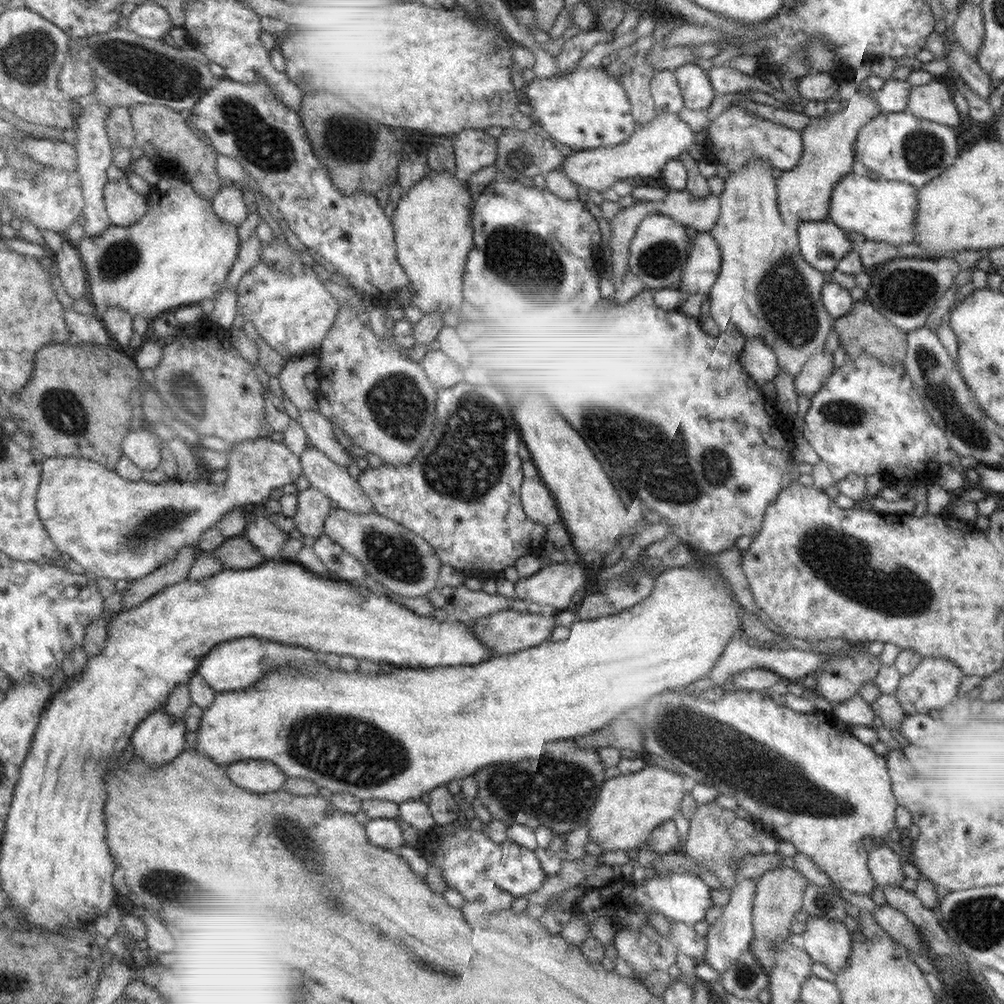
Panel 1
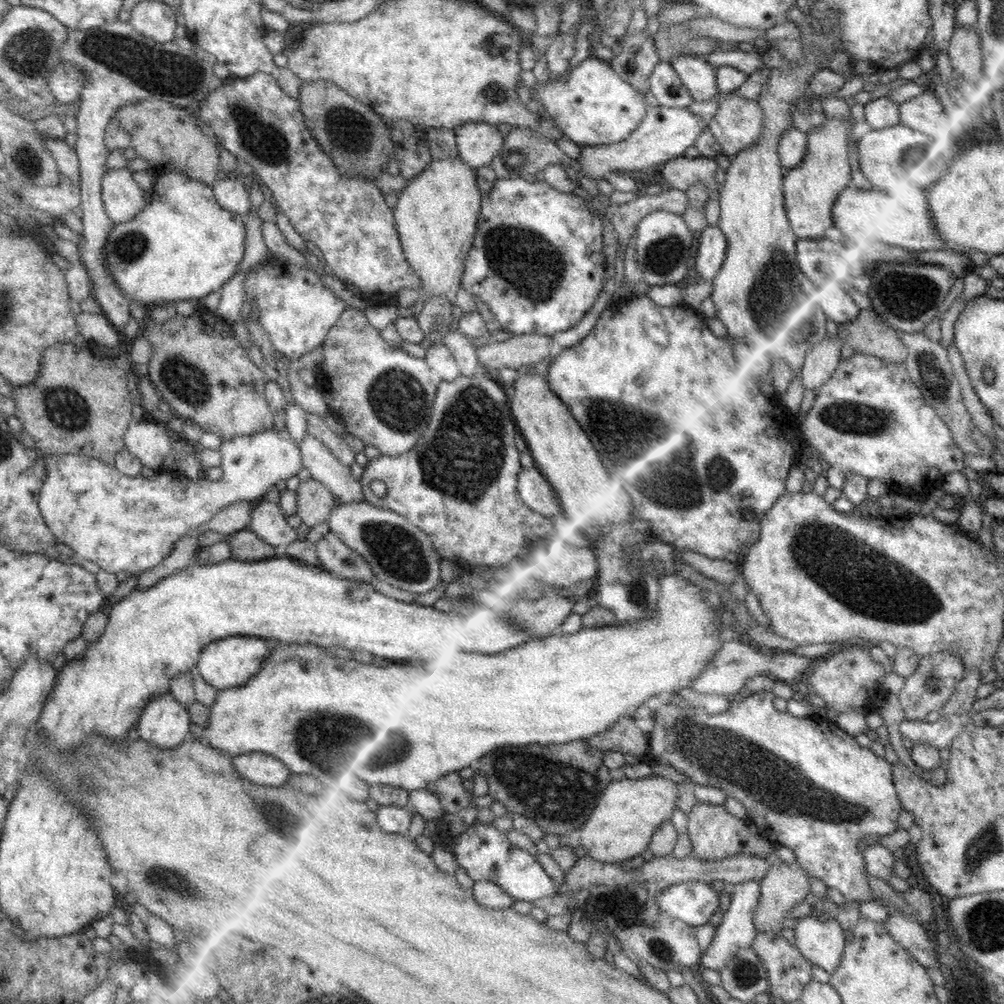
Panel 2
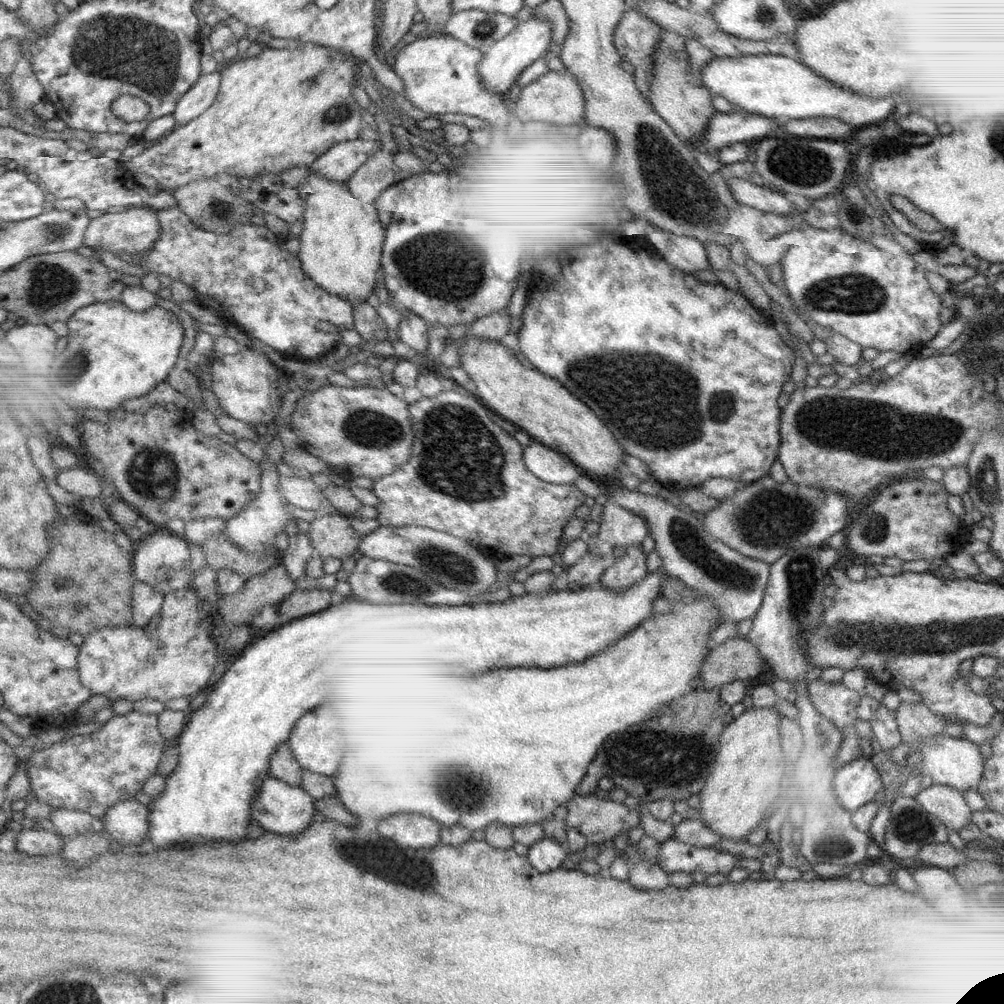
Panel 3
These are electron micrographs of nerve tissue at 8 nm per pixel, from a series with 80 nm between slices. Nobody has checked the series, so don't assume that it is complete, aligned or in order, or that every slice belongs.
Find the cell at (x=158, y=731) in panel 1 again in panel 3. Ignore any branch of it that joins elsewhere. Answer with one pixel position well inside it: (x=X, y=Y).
(x=280, y=808)

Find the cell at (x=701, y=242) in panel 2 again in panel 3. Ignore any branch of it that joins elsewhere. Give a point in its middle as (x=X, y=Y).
(x=596, y=147)

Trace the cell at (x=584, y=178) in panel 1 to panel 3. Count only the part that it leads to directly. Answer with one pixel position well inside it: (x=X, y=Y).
(x=503, y=62)

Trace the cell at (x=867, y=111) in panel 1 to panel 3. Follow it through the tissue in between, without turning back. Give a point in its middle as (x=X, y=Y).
(x=682, y=106)

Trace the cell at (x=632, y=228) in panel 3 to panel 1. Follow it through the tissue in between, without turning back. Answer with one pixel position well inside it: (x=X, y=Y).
(x=759, y=361)

